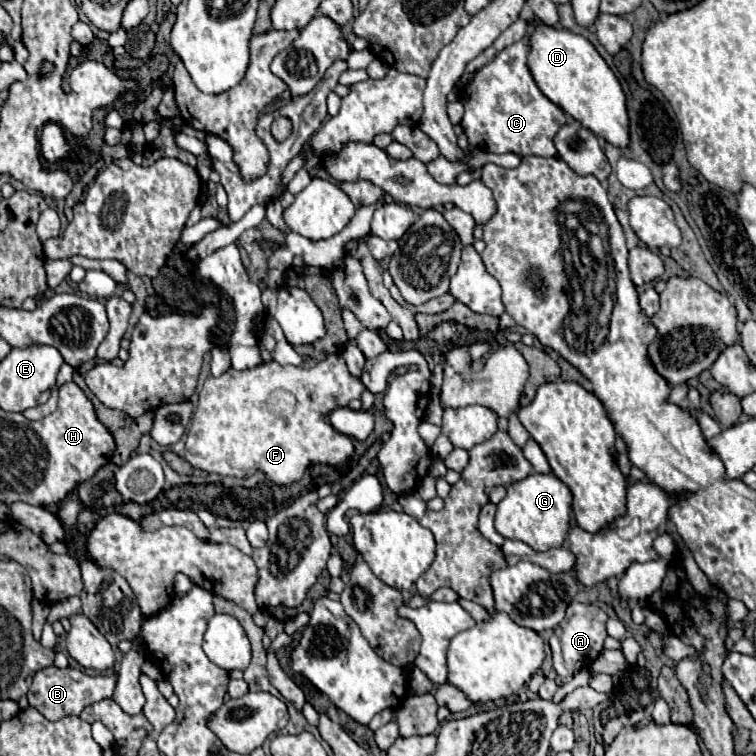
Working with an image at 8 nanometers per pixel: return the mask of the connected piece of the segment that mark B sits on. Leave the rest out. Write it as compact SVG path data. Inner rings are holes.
M53 665L53 667L45 667L35 673L29 693L27 693L27 699L29 699L29 705L35 707L45 719L57 721L67 715L79 715L83 711L83 707L111 697L115 681L117 681L117 675L91 677L91 675L87 675L79 669L73 669L73 667L59 669Z

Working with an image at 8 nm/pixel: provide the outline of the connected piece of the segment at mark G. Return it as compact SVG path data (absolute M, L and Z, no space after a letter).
M533 473L507 487L507 495L497 505L495 529L507 539L519 539L535 551L549 551L565 543L565 535L571 527L571 491L553 473Z

